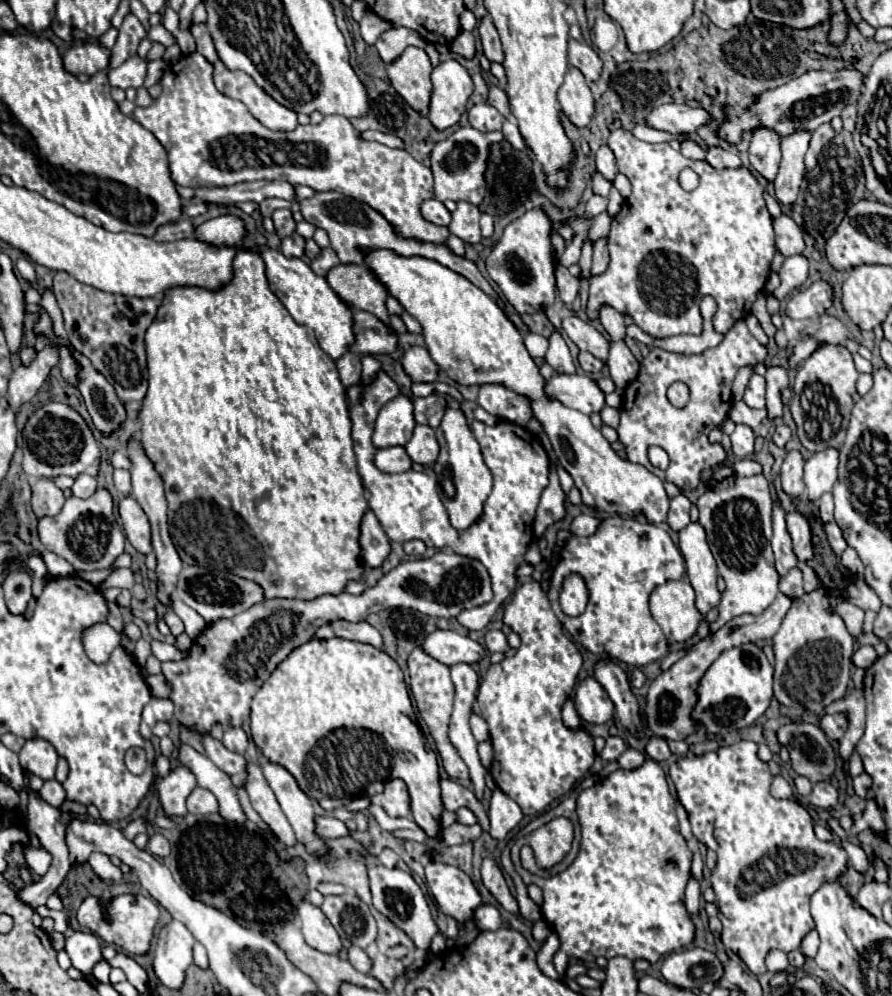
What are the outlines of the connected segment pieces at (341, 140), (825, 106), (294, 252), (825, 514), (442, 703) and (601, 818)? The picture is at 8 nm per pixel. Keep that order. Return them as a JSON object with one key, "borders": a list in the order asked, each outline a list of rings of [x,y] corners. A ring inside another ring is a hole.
{"borders":[[[[186,54],[168,70],[174,72],[174,80],[162,84],[164,90],[152,106],[136,108],[134,118],[166,148],[172,180],[178,186],[190,186],[196,190],[200,186],[232,186],[244,180],[284,180],[290,184],[306,184],[316,192],[334,190],[368,204],[390,222],[400,238],[412,238],[430,244],[448,242],[450,230],[424,220],[420,211],[420,204],[434,196],[430,166],[414,160],[404,148],[388,148],[380,142],[362,140],[360,132],[348,122],[348,118],[336,114],[324,116],[324,120],[316,126],[298,126],[294,132],[268,130],[246,110],[242,102],[226,98],[216,90],[212,82],[212,64],[202,54]]],[[[854,68],[838,72],[826,72],[826,70],[804,72],[802,76],[778,88],[764,90],[762,94],[754,96],[750,104],[746,104],[744,108],[726,104],[724,122],[718,126],[718,136],[728,144],[738,144],[746,134],[750,134],[760,126],[776,130],[780,138],[786,138],[788,134],[792,134],[792,130],[814,130],[820,124],[830,122],[834,116],[840,116],[844,106],[856,104],[862,94],[862,84],[864,84],[864,74]]],[[[292,234],[288,238],[282,240],[282,246],[280,246],[282,254],[284,256],[294,256],[294,258],[300,258],[304,254],[304,238],[300,234]]],[[[826,492],[826,494],[818,500],[818,506],[820,506],[820,518],[822,518],[822,522],[830,522],[830,520],[834,520],[834,516],[832,516],[832,512],[834,512],[832,492]]],[[[416,648],[408,658],[408,670],[410,670],[410,678],[412,678],[412,682],[410,682],[412,696],[416,700],[416,706],[418,706],[422,720],[426,722],[426,726],[430,730],[430,736],[436,742],[442,764],[446,766],[446,770],[464,770],[466,768],[464,762],[456,754],[456,748],[448,742],[448,722],[450,722],[450,714],[452,714],[452,680],[448,674],[450,668],[444,666],[442,662],[436,662],[422,648]]],[[[648,760],[636,770],[620,768],[612,772],[606,780],[594,784],[592,788],[586,788],[578,796],[578,818],[582,826],[580,854],[564,872],[548,880],[534,876],[522,868],[518,854],[524,846],[524,840],[516,840],[512,846],[512,862],[516,866],[516,872],[526,884],[536,884],[542,888],[542,914],[546,918],[546,924],[560,936],[560,950],[554,956],[556,970],[564,976],[568,958],[594,962],[594,958],[598,956],[626,956],[630,960],[644,958],[654,964],[660,956],[690,946],[696,928],[682,898],[686,882],[690,878],[692,852],[688,850],[686,840],[678,830],[676,798],[670,794],[664,770],[654,760]]]]}

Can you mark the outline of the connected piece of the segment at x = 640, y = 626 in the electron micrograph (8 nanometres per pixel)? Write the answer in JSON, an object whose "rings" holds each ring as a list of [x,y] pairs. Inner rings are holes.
{"rings":[[[612,516],[600,522],[596,534],[588,538],[571,536],[566,542],[561,556],[560,566],[556,566],[556,572],[550,579],[550,588],[547,591],[548,599],[551,603],[554,614],[558,620],[564,624],[564,628],[572,634],[572,638],[582,644],[588,652],[592,654],[608,654],[610,658],[620,660],[631,666],[644,666],[648,662],[660,660],[668,652],[668,642],[664,638],[664,632],[660,626],[654,622],[650,610],[648,610],[648,596],[650,592],[658,586],[664,584],[666,580],[678,580],[684,574],[684,558],[680,558],[680,550],[674,546],[672,538],[668,536],[666,530],[656,528],[654,524],[640,524],[636,518],[624,516]],[[570,574],[578,574],[584,578],[588,590],[590,590],[590,600],[586,610],[580,616],[566,616],[560,608],[558,596],[562,590],[562,580]]]}

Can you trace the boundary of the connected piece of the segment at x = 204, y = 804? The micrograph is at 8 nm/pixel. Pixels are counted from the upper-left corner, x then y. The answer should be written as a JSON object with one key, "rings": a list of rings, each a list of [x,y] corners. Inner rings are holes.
{"rings":[[[194,788],[188,796],[188,812],[190,814],[214,814],[218,812],[216,796],[206,788]]]}

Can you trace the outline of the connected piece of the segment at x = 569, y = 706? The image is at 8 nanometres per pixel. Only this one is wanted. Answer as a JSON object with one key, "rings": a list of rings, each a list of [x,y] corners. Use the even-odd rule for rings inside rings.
{"rings":[[[568,698],[568,702],[564,702],[564,706],[562,706],[562,722],[564,722],[564,726],[568,726],[570,730],[584,730],[582,720],[578,718],[578,714],[576,714],[574,704],[572,704],[570,698]]]}

